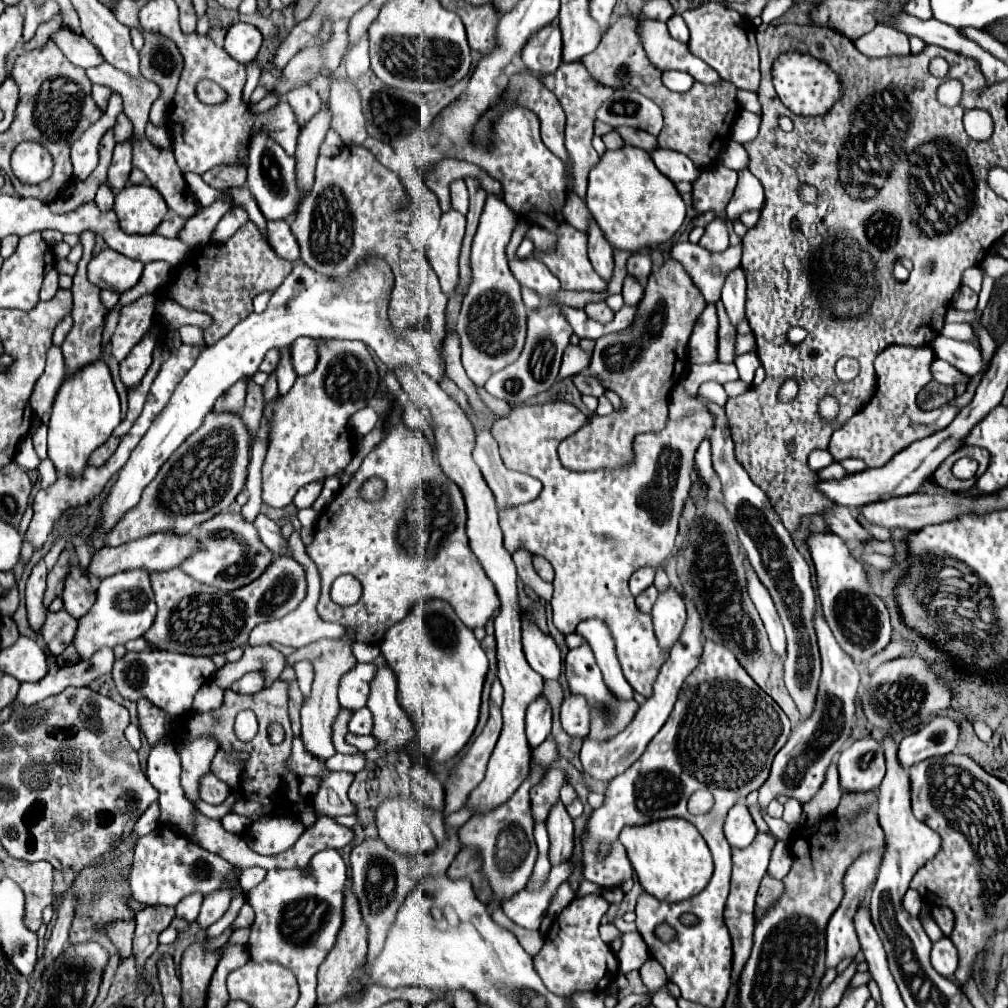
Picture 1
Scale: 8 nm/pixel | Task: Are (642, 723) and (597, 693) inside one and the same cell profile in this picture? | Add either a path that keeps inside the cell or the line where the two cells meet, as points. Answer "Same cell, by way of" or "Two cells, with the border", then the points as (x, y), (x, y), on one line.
Two cells, with the border (584, 740), (606, 742), (611, 738), (617, 737), (617, 734), (625, 731), (625, 728), (633, 721), (640, 706)

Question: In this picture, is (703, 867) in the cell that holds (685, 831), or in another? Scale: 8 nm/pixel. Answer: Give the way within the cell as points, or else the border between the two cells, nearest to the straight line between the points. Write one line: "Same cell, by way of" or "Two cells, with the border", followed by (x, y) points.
Same cell, by way of (697, 864)

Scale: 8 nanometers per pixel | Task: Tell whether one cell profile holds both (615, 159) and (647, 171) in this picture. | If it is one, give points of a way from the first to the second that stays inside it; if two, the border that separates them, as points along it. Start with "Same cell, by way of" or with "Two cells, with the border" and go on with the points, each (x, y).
Same cell, by way of (630, 166)

